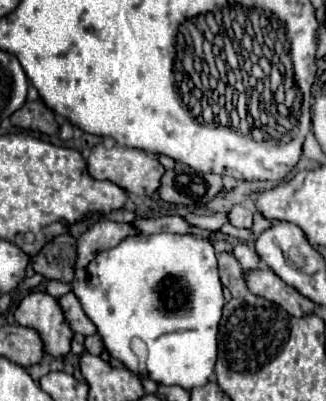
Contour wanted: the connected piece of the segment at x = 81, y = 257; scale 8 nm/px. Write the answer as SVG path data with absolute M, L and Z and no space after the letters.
M107 220L95 222L77 240L75 270L85 268L99 252L103 252L107 248L113 248L115 244L119 244L123 238L127 238L131 234L137 234L137 230L131 224L125 224L125 222L117 224L117 222L107 222Z

